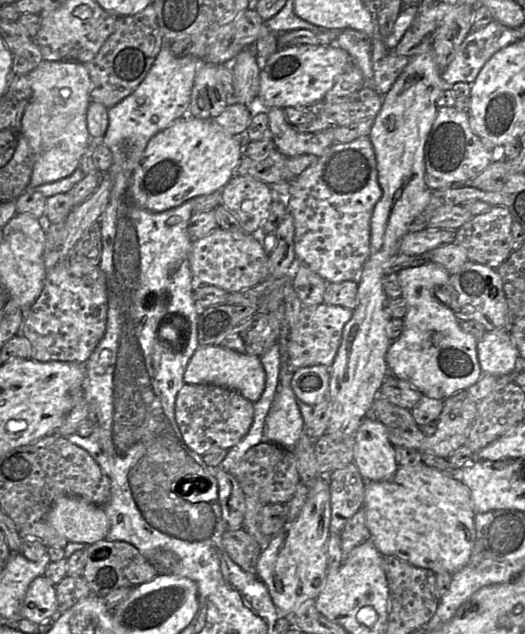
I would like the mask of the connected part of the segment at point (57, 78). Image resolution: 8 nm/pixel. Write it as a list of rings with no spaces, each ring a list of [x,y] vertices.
[[[45,61],[30,73],[32,96],[22,117],[22,130],[33,154],[28,189],[70,176],[89,145],[87,109],[91,101],[90,76],[85,64],[76,61]]]

